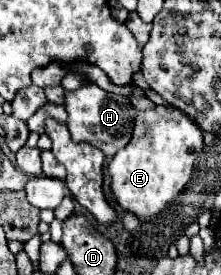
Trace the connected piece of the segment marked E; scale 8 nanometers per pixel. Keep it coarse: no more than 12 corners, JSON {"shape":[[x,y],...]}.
{"shape":[[179,109],[135,115],[109,163],[117,203],[155,217],[189,183],[203,131]]}

